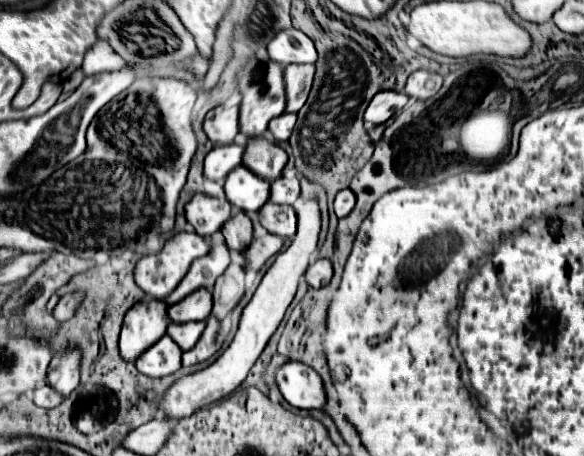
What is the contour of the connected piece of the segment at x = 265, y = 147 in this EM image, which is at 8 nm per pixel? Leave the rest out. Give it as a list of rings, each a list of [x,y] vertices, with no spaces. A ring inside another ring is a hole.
[[[266,138],[248,140],[244,152],[244,166],[252,170],[256,176],[274,182],[284,170],[286,162],[288,162],[288,154],[280,146],[268,142]]]

